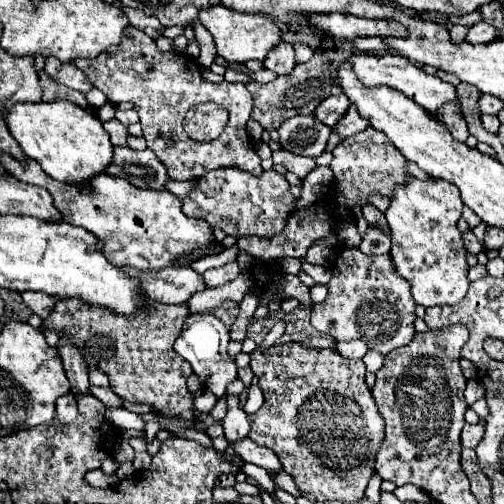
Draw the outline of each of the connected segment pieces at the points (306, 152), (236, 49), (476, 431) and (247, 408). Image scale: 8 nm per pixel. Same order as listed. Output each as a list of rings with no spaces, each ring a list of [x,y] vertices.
[[[294,116],[282,122],[278,128],[280,146],[292,154],[316,158],[324,152],[330,128],[318,122],[314,116]]]
[[[214,2],[212,6],[200,10],[198,18],[204,24],[204,28],[212,34],[218,56],[222,56],[226,62],[262,60],[262,58],[266,58],[268,50],[272,50],[272,46],[276,46],[280,42],[280,30],[268,16],[236,12],[224,4]]]
[[[478,422],[474,426],[464,426],[462,430],[462,446],[464,448],[476,448],[478,442],[484,438],[484,424]]]
[[[250,386],[248,388],[248,400],[244,404],[244,412],[246,414],[256,414],[262,404],[264,404],[264,396],[262,396],[260,386]]]

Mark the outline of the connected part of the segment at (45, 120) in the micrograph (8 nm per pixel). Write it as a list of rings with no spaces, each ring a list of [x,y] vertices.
[[[68,100],[38,104],[18,102],[8,108],[4,120],[24,154],[36,160],[54,180],[82,184],[96,174],[104,174],[104,166],[112,162],[112,142],[108,132],[102,128],[102,122],[90,110],[84,110]]]

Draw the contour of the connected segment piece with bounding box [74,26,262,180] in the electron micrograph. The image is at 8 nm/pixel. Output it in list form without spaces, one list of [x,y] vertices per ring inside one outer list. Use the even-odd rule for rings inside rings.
[[[128,26],[124,30],[122,42],[112,50],[106,50],[94,60],[80,60],[74,64],[98,90],[108,96],[112,104],[132,102],[136,106],[148,148],[166,166],[170,180],[192,180],[200,174],[206,174],[208,170],[226,166],[234,166],[250,174],[262,172],[260,156],[256,154],[254,144],[244,130],[252,112],[252,96],[244,88],[244,84],[230,84],[226,80],[220,84],[204,82],[200,76],[200,66],[194,58],[158,50],[156,42],[134,26]],[[202,102],[216,102],[230,112],[228,126],[224,128],[220,138],[212,142],[196,142],[182,130],[184,114],[192,106]]]

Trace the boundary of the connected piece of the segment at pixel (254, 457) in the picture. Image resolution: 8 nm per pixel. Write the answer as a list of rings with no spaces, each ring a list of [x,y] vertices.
[[[244,438],[244,440],[238,440],[232,444],[232,448],[236,450],[236,454],[244,460],[244,462],[250,462],[250,464],[256,464],[260,468],[266,468],[266,470],[274,470],[274,472],[280,472],[284,470],[278,456],[270,450],[270,448],[264,448],[264,446],[256,446],[250,438]]]

